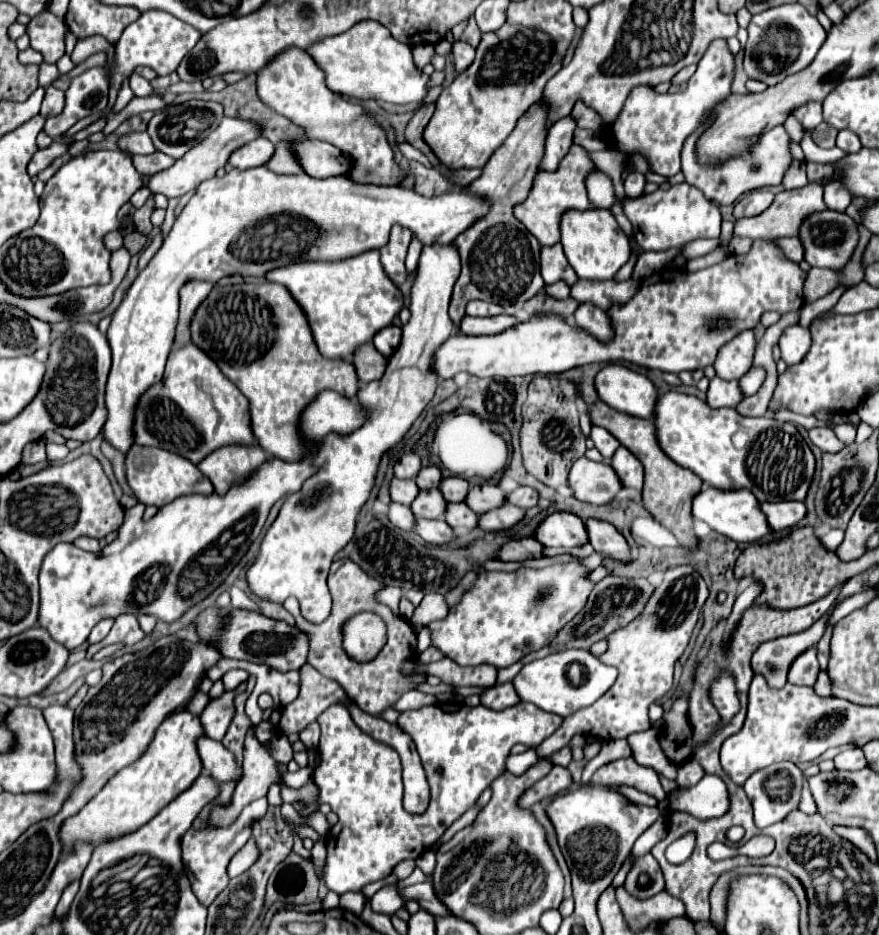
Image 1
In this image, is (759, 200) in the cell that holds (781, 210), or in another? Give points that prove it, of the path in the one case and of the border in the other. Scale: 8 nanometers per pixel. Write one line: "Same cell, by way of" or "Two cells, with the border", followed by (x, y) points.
Two cells, with the border (736, 220), (740, 220), (741, 218), (758, 216), (759, 214), (765, 213), (765, 210), (768, 210), (769, 206), (773, 205), (776, 195)

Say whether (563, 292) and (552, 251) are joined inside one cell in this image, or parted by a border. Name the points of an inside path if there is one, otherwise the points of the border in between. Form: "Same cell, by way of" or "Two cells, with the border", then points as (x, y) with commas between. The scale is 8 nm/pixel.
Two cells, with the border (546, 284), (552, 285), (559, 281), (563, 281), (571, 287)

